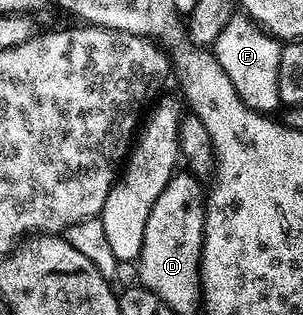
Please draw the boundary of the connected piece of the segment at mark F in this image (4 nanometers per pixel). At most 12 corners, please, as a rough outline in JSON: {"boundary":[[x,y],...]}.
{"boundary":[[228,19],[213,56],[254,112],[281,100],[280,41]]}

